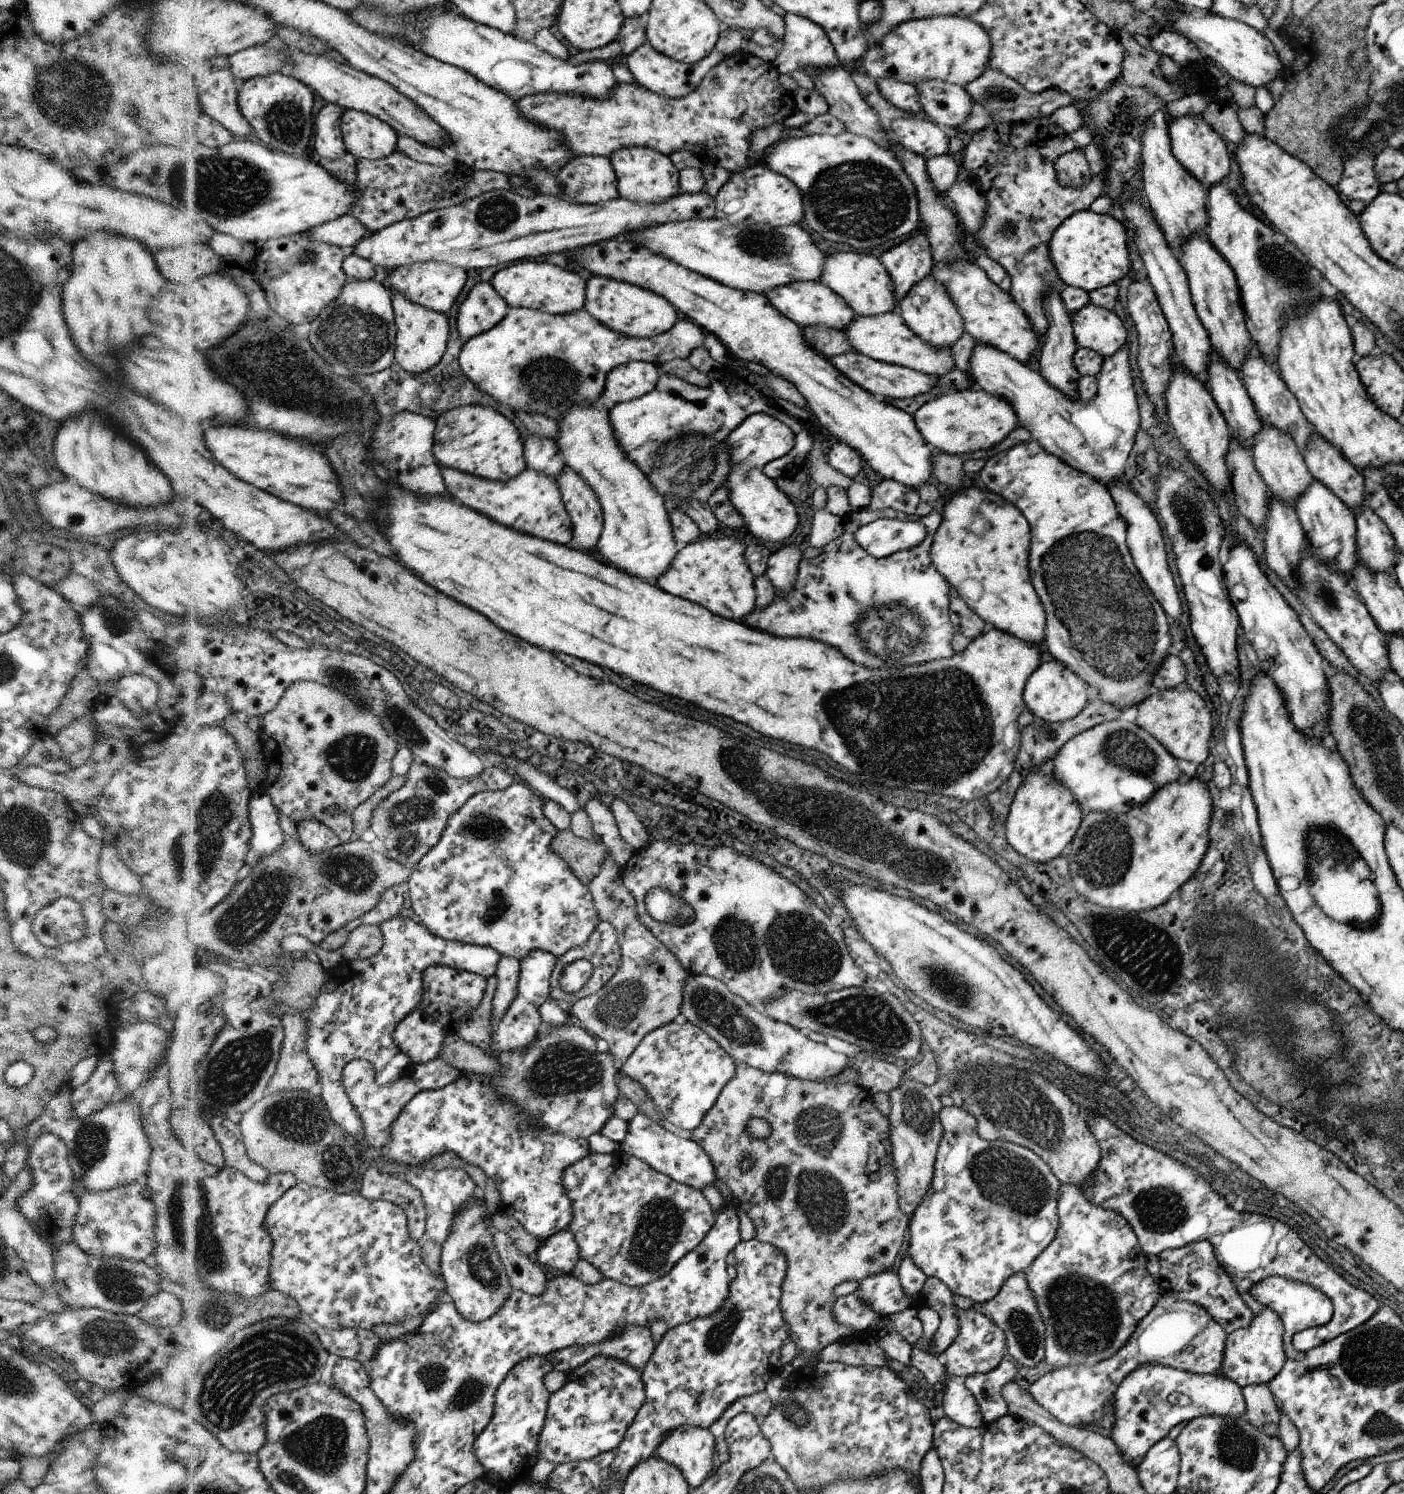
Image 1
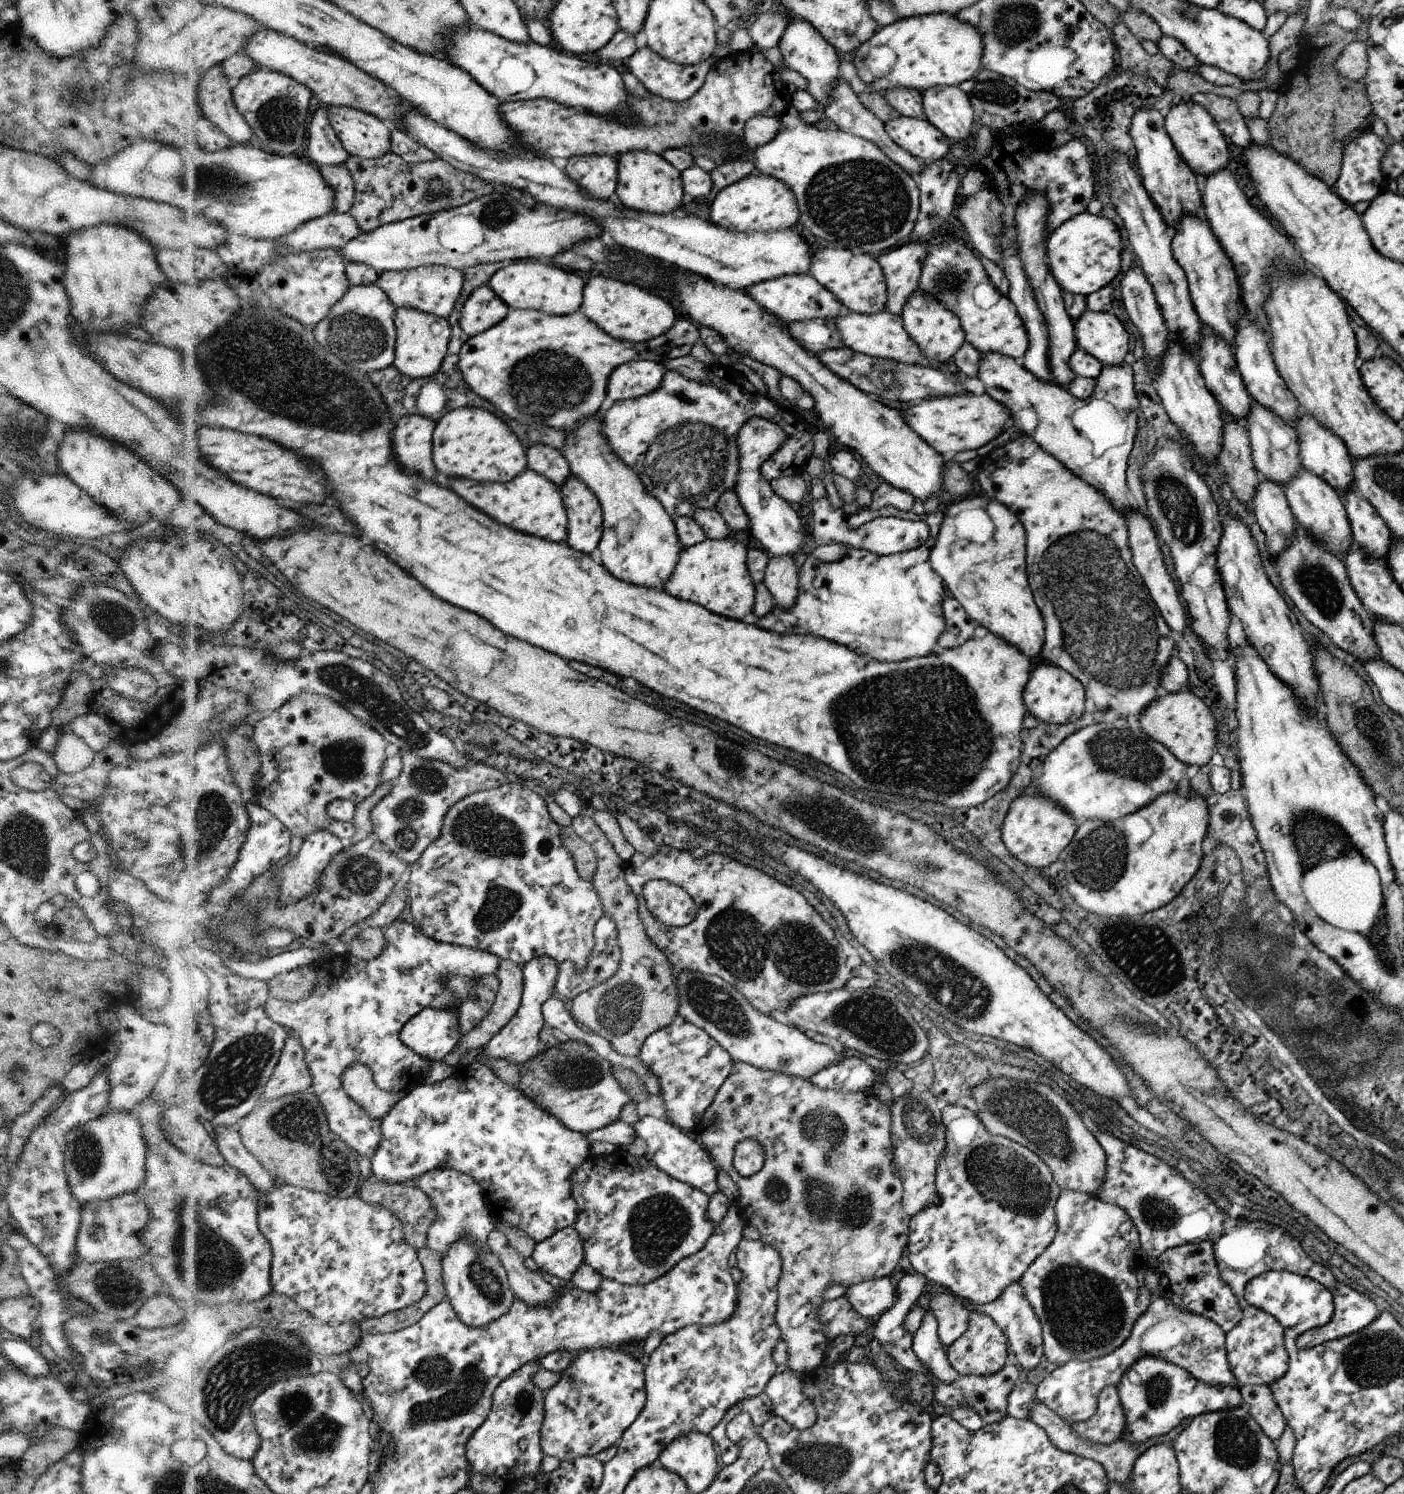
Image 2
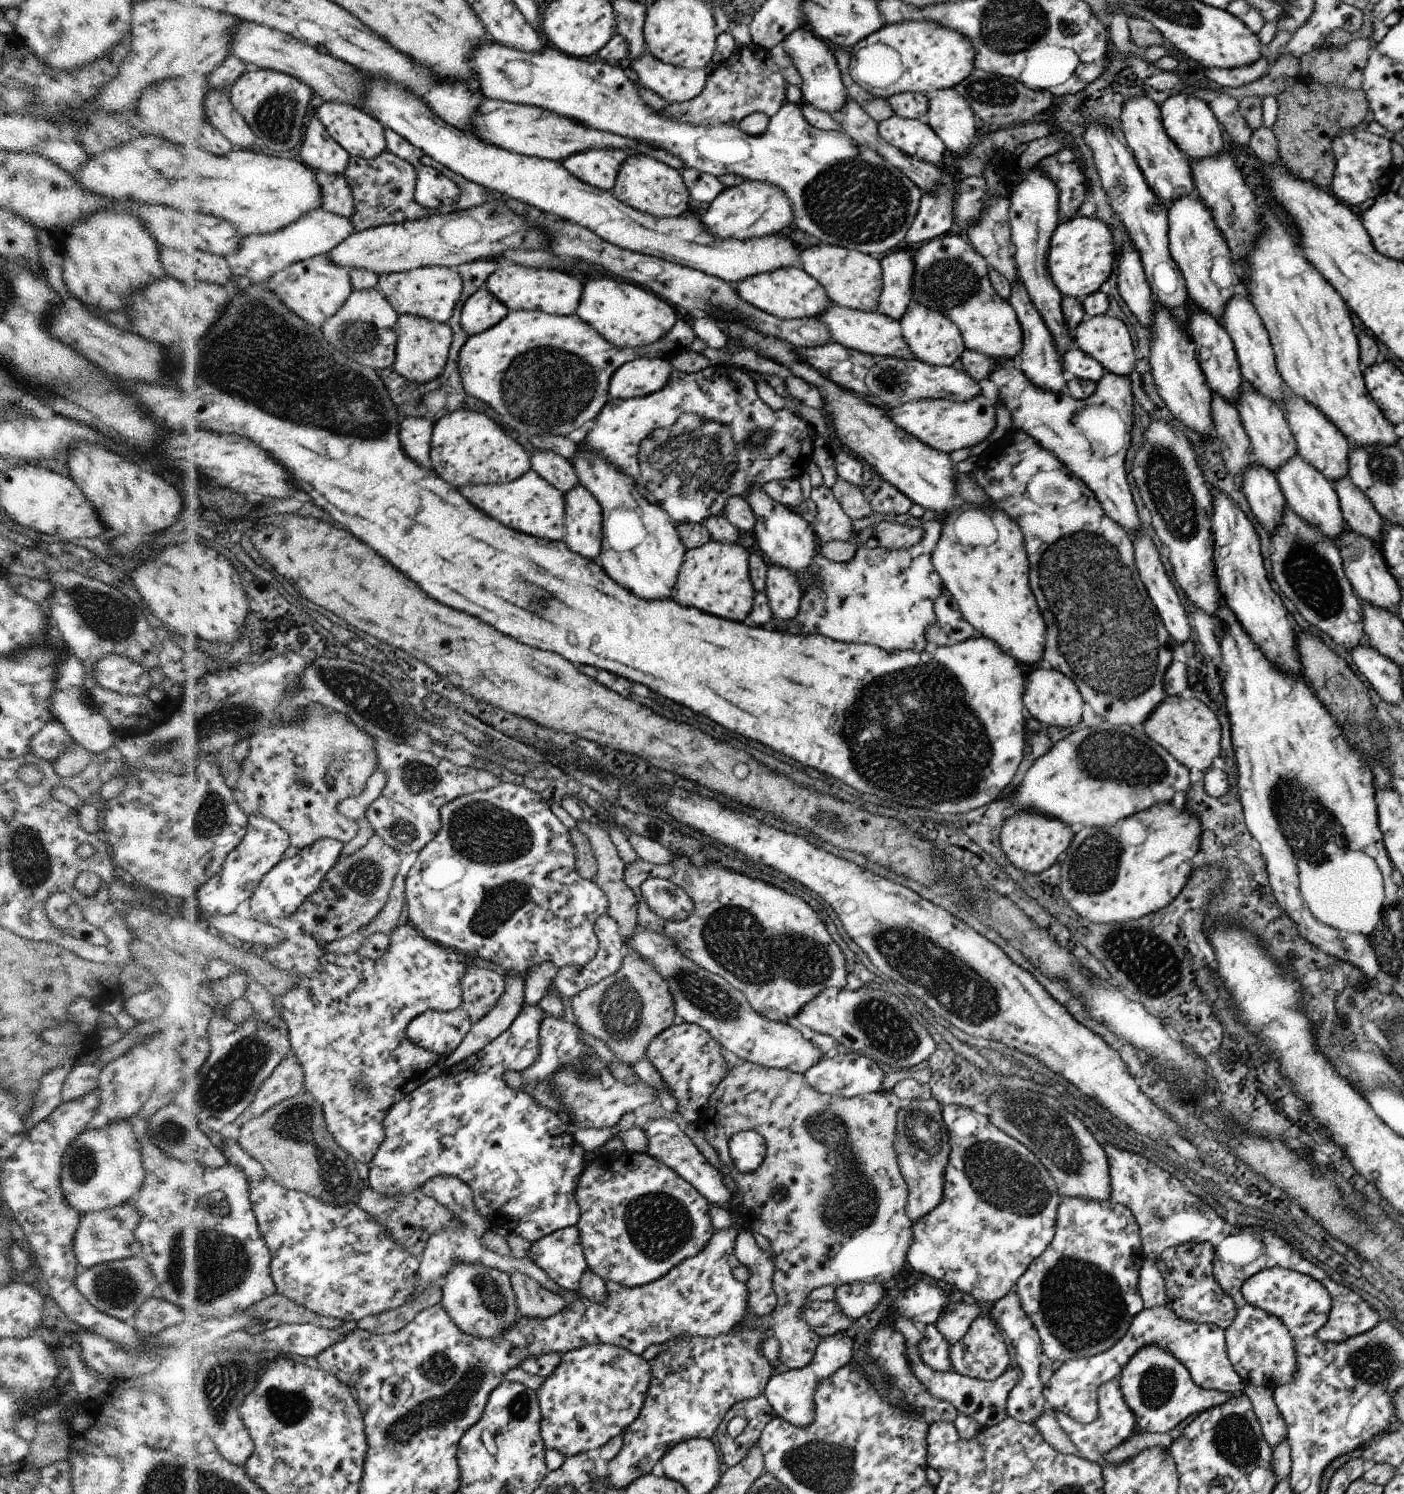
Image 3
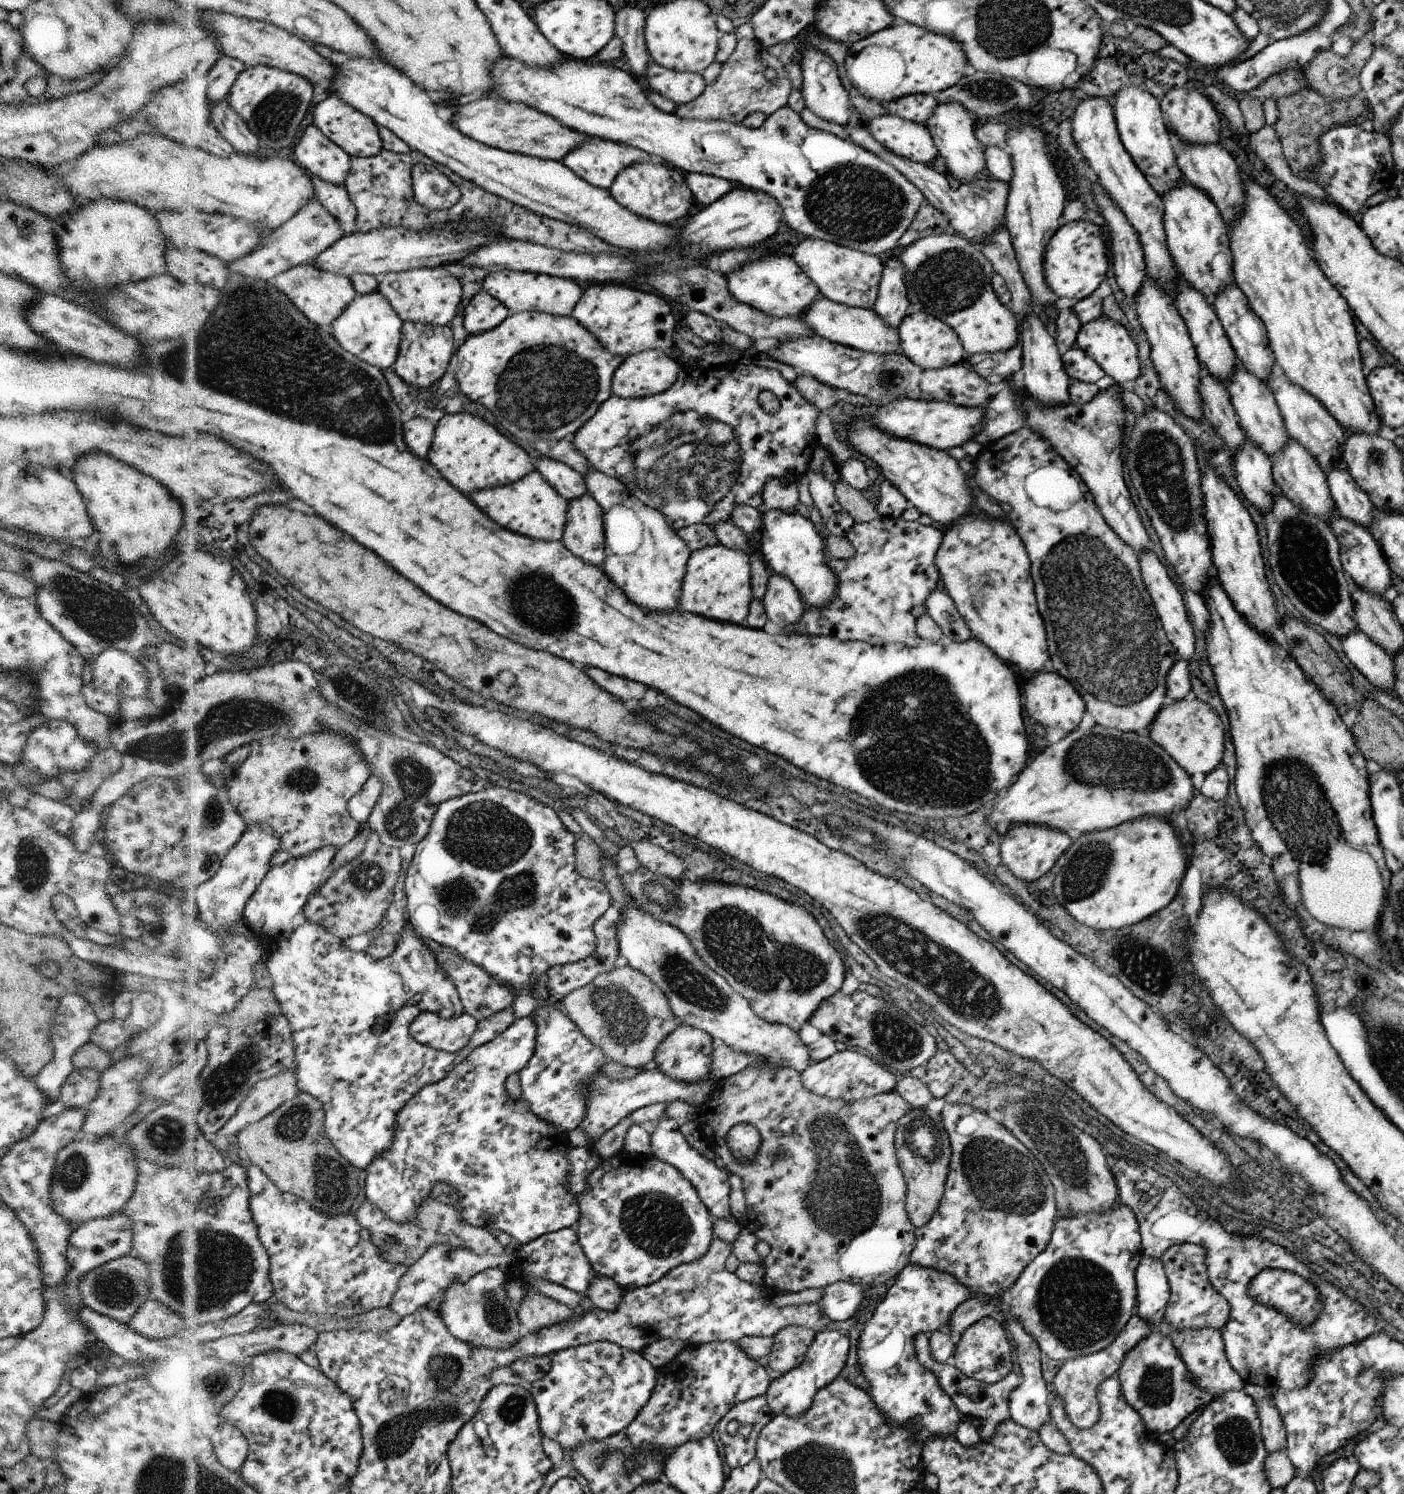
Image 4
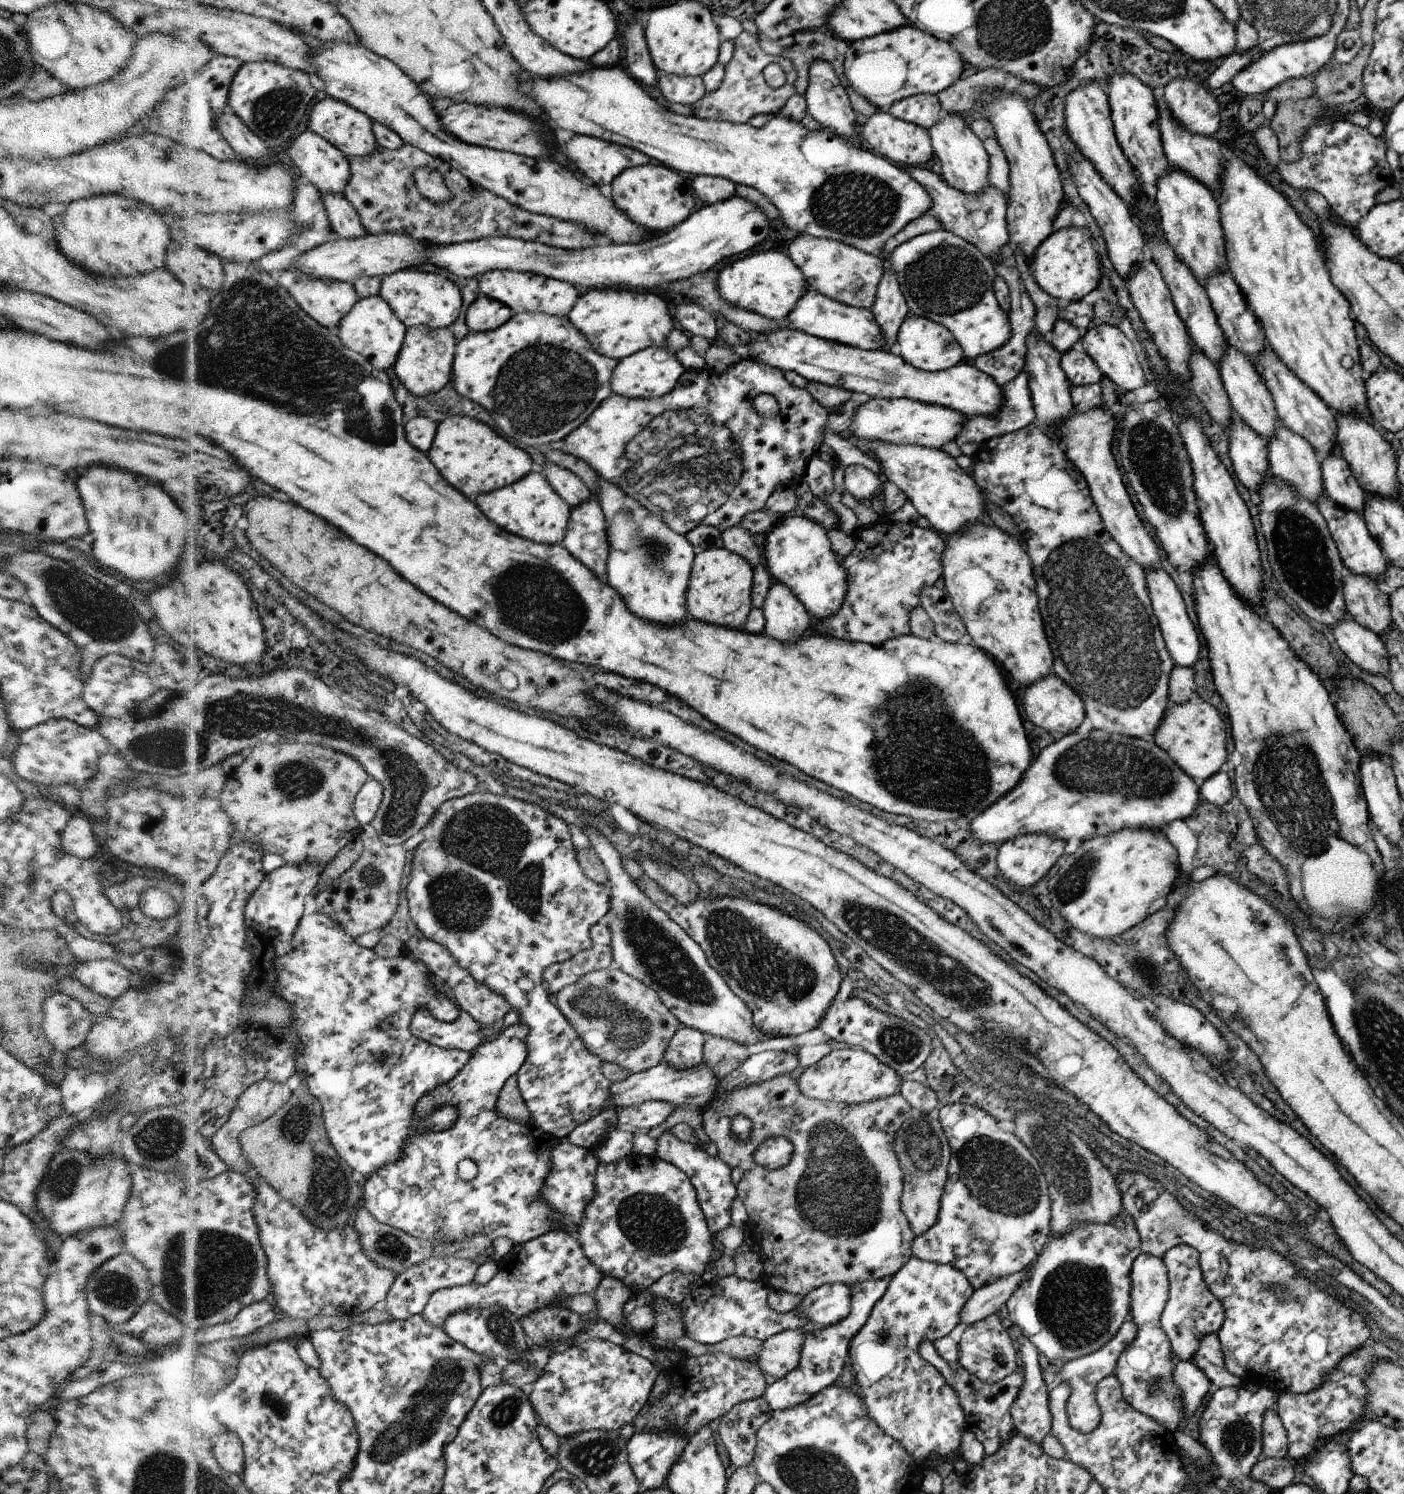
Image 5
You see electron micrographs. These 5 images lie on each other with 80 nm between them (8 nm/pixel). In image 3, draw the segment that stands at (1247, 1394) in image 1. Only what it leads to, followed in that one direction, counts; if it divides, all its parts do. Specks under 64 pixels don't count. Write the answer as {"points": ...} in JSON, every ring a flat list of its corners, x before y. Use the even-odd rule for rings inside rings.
{"points":[[1249,1383,1245,1385,1242,1394,1251,1400,1265,1439,1274,1450,1277,1450,1278,1444,1281,1444,1283,1438,1287,1436,1287,1426,1276,1406,1273,1391,1270,1387]]}

